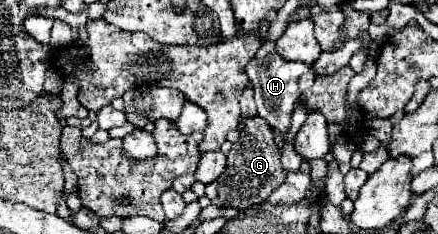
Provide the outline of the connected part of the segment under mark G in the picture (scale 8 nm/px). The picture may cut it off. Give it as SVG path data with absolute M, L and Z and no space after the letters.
M260 116L244 120L244 130L240 130L240 140L232 146L228 154L228 166L218 180L206 186L206 196L212 204L230 208L230 194L272 194L286 178L280 164L280 150L274 144L272 128L260 120Z

